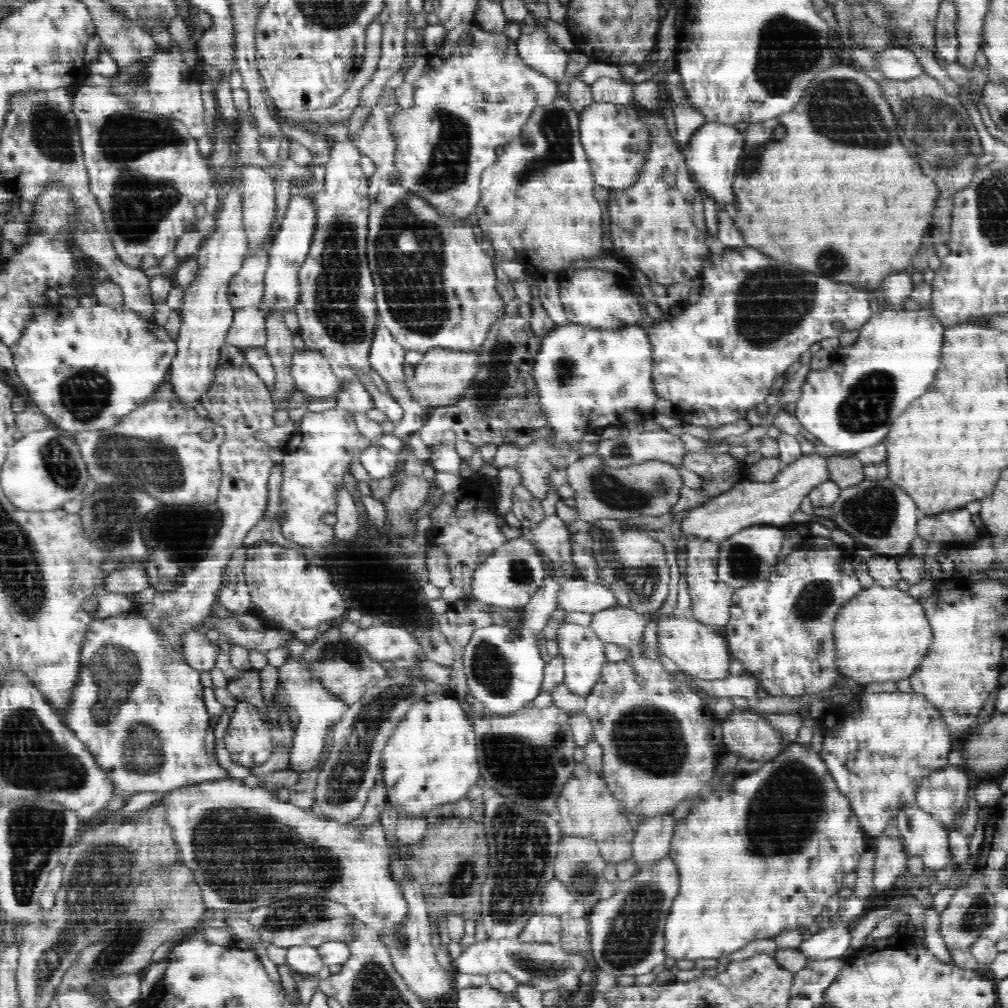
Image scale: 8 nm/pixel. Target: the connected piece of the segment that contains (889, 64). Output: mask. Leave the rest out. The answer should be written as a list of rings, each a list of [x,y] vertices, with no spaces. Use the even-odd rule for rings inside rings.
[[[892,46],[875,59],[880,71],[891,80],[913,80],[926,74],[918,58],[903,47]]]

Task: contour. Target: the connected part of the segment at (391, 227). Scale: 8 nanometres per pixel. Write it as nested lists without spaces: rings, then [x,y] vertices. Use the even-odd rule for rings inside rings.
[[[389,88],[380,96],[377,106],[370,113],[369,120],[365,121],[362,125],[362,132],[360,135],[360,146],[362,153],[369,156],[375,164],[374,175],[369,180],[368,198],[370,199],[369,213],[368,213],[368,234],[367,234],[367,259],[369,268],[371,269],[371,275],[373,283],[375,284],[376,294],[375,301],[378,308],[379,319],[385,328],[392,333],[392,338],[404,347],[406,350],[416,350],[425,353],[428,350],[434,348],[447,348],[454,351],[476,351],[479,346],[482,346],[484,340],[486,340],[486,334],[490,332],[490,322],[494,322],[496,318],[502,318],[504,314],[505,303],[502,302],[502,298],[498,296],[496,292],[496,275],[495,267],[493,266],[493,259],[491,259],[486,252],[482,249],[482,246],[476,241],[474,235],[474,224],[470,218],[466,219],[450,219],[444,218],[444,215],[436,212],[434,207],[429,206],[428,202],[424,202],[424,199],[414,196],[412,192],[409,192],[403,186],[398,186],[399,178],[398,169],[396,169],[396,139],[392,134],[392,127],[390,127],[389,118],[393,114],[401,114],[401,107],[399,106],[396,98],[396,93]]]

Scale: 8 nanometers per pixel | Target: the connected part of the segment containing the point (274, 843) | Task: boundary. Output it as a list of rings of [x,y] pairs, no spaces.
[[[228,778],[199,782],[163,793],[157,800],[157,803],[164,804],[164,809],[167,810],[167,823],[170,824],[176,844],[180,846],[180,852],[182,852],[180,858],[194,872],[196,882],[200,884],[200,890],[204,892],[204,906],[210,908],[210,910],[228,910],[228,912],[245,915],[254,910],[254,908],[260,908],[260,906],[266,906],[290,896],[310,894],[322,896],[332,902],[344,903],[344,906],[347,906],[352,916],[355,916],[361,923],[369,925],[379,936],[384,936],[385,933],[392,933],[398,925],[404,922],[405,913],[408,912],[408,903],[404,902],[402,884],[392,879],[392,871],[389,870],[388,866],[390,864],[389,845],[386,843],[385,832],[380,824],[380,820],[370,824],[370,826],[364,826],[364,828],[356,830],[355,826],[348,826],[348,823],[340,824],[338,821],[334,822],[334,820],[326,817],[316,818],[316,816],[310,814],[310,810],[302,810],[302,808],[292,806],[290,802],[278,802],[278,799],[270,798],[268,791],[262,787],[250,788],[244,785],[241,780]]]

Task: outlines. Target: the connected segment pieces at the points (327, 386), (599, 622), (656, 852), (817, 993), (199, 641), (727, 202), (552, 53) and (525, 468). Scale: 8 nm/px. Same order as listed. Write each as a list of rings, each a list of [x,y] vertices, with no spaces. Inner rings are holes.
[[[304,347],[296,349],[291,360],[291,375],[295,386],[314,400],[324,399],[343,390],[344,380],[333,373],[328,359],[318,351]]]
[[[617,604],[614,608],[592,614],[590,626],[602,639],[620,648],[632,650],[631,656],[642,655],[642,636],[648,624],[648,617],[630,607]]]
[[[670,813],[641,819],[634,831],[631,853],[638,870],[669,856],[675,826],[676,821]]]
[[[827,958],[822,960],[809,961],[806,968],[794,973],[791,994],[810,998],[814,1005],[820,1006],[826,988],[840,974],[844,959]]]
[[[190,631],[183,636],[183,656],[186,663],[200,673],[211,671],[216,666],[216,658],[220,652],[217,642],[210,642],[206,634]]]
[[[708,121],[704,124],[694,138],[691,138],[685,146],[683,157],[687,164],[687,170],[692,175],[692,183],[697,190],[706,192],[706,196],[714,198],[714,202],[721,208],[728,208],[731,212],[736,205],[736,197],[732,188],[736,166],[744,148],[745,138],[732,128],[732,124],[718,124]]]
[[[539,24],[522,25],[521,36],[516,44],[519,56],[527,66],[557,83],[566,81],[565,72],[571,52],[560,49],[554,39]]]
[[[545,438],[531,442],[523,449],[518,449],[514,444],[508,443],[498,445],[491,465],[495,470],[504,467],[515,468],[521,474],[521,484],[538,502],[542,502],[548,494],[547,476],[551,470],[554,467],[566,469],[569,464],[574,464],[580,457],[578,451],[571,450],[563,454]]]

